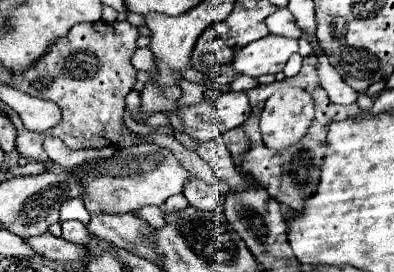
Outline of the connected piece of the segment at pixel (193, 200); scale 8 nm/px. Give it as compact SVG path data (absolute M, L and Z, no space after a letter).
M195 176L187 180L183 194L185 194L185 198L189 200L191 206L201 208L201 210L213 210L221 202L221 194L217 194L207 182L203 182Z

